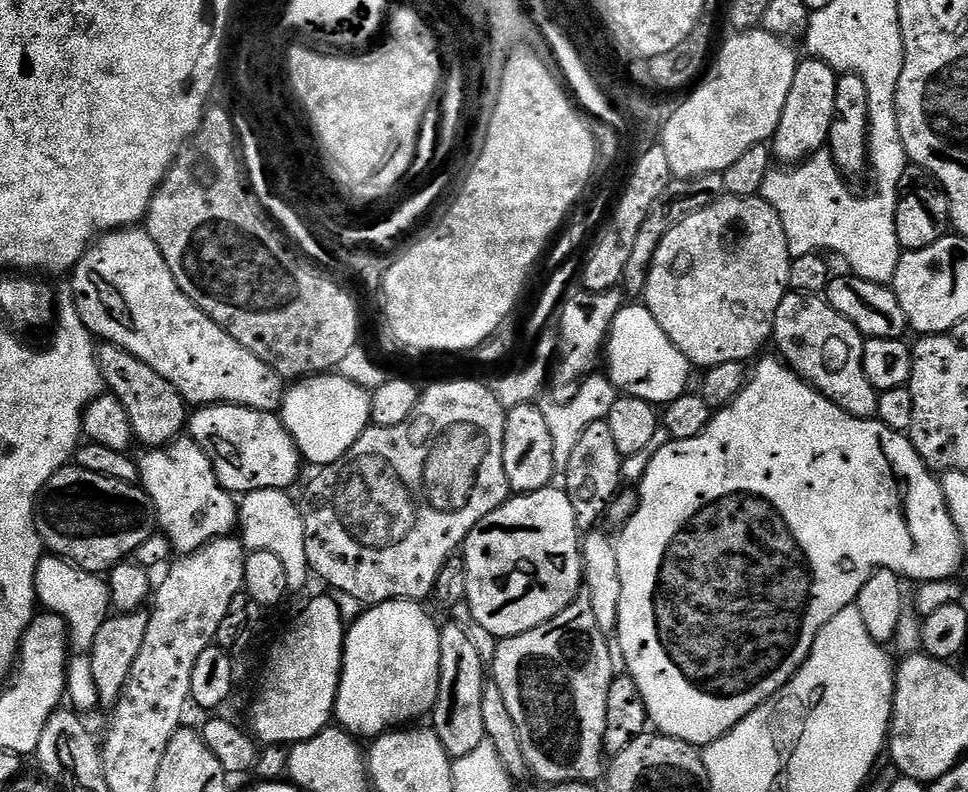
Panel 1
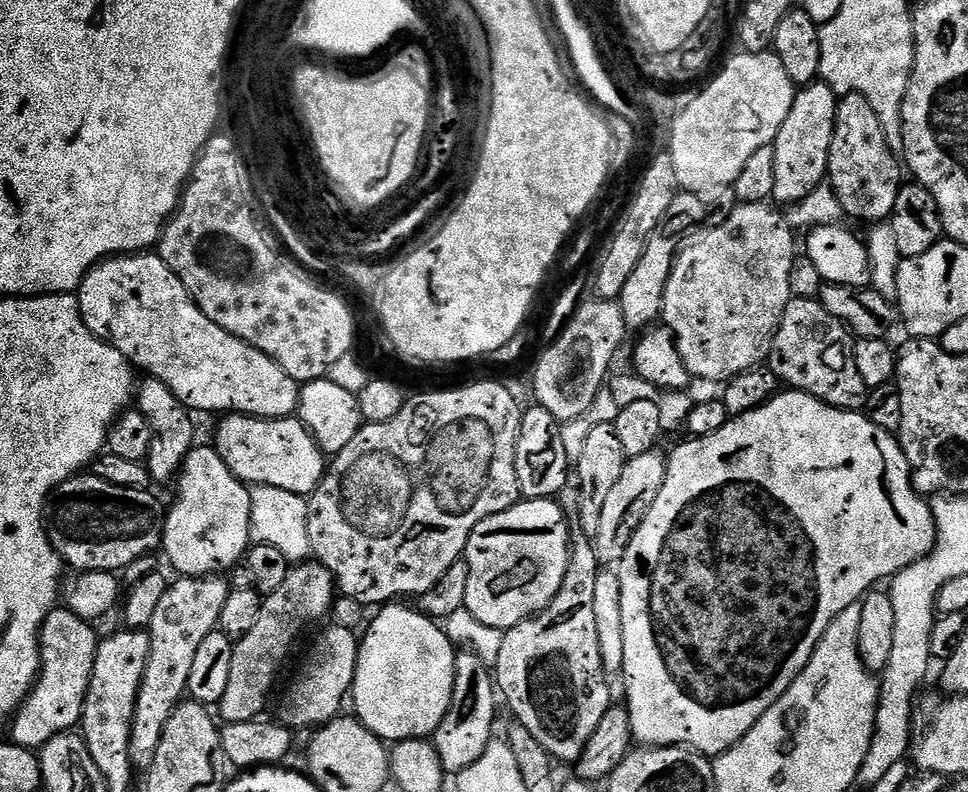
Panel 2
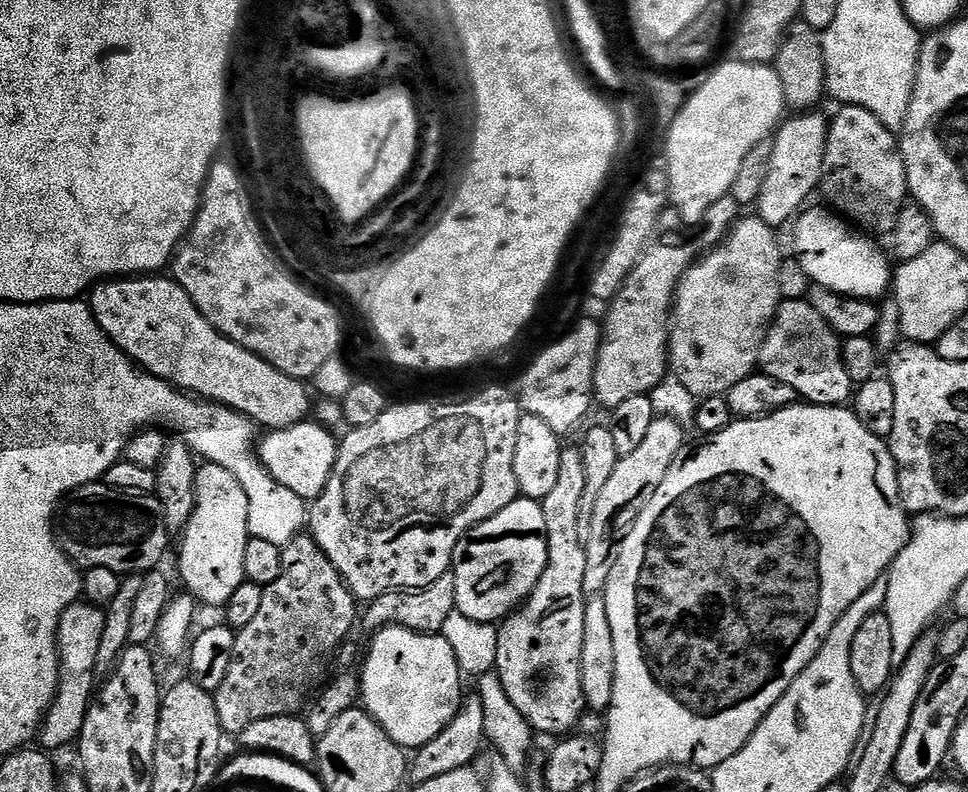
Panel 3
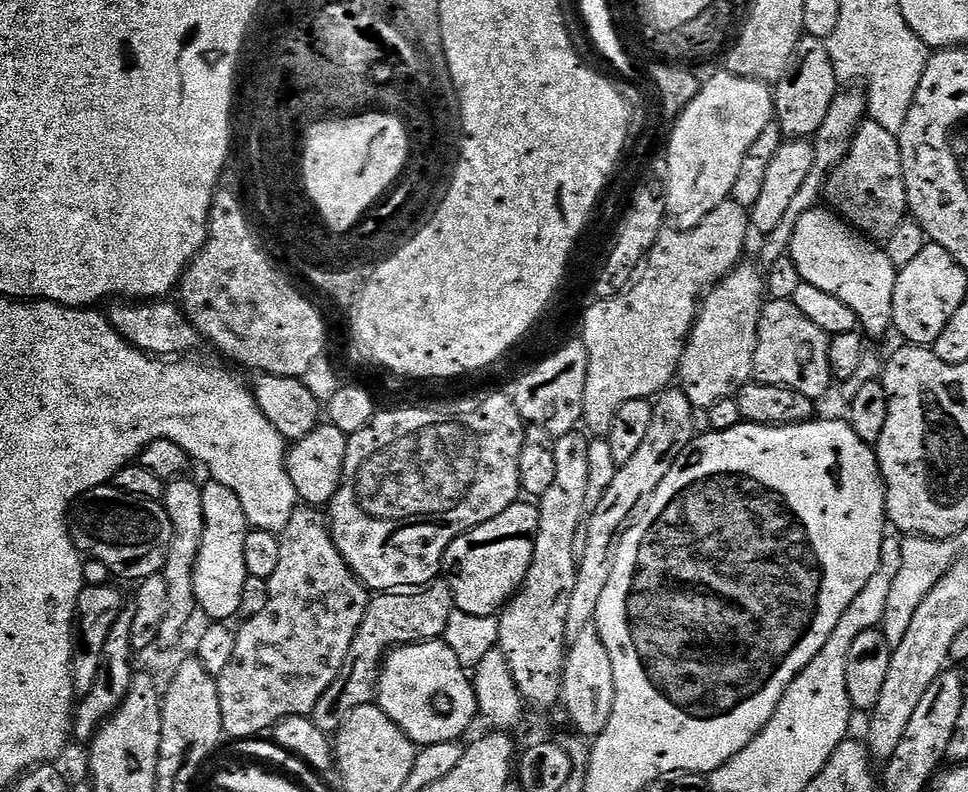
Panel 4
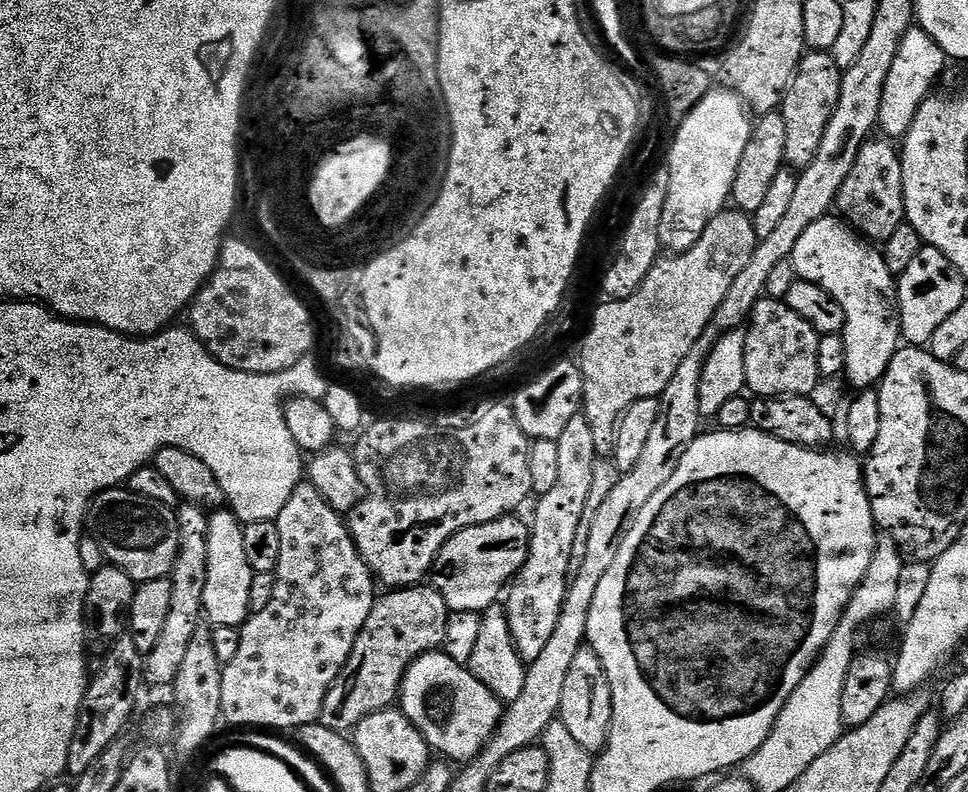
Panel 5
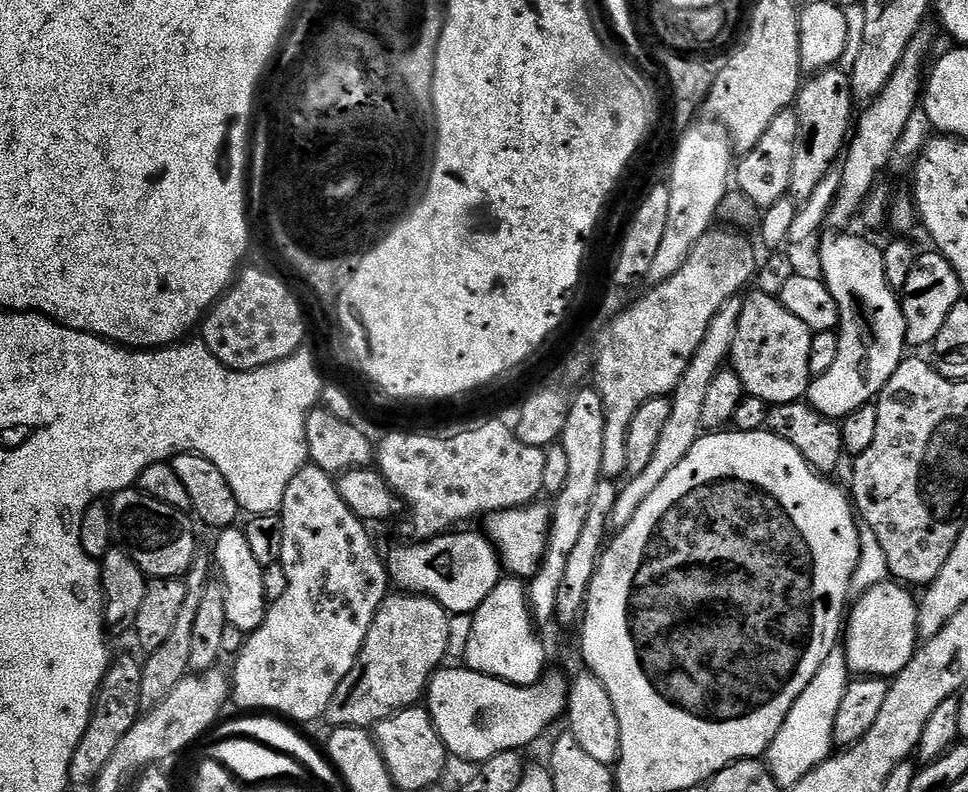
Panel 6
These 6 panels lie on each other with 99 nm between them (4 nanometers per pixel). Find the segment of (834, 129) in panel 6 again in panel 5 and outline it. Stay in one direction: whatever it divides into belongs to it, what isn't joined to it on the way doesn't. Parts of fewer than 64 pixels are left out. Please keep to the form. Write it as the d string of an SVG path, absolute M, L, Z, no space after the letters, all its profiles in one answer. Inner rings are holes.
M808 50L800 59L800 68L796 77L788 87L784 103L779 111L786 122L786 154L785 165L792 170L803 170L814 162L818 148L822 146L822 138L826 135L826 126L834 118L834 110L842 94L842 78L844 72L837 64L836 57L828 50Z

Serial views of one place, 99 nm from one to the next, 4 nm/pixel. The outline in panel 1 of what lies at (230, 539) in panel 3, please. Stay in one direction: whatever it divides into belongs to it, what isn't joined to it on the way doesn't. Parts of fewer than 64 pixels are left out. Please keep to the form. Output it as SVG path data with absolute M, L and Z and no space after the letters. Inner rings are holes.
M177 438L139 457L140 484L156 508L159 531L180 554L200 551L205 544L233 535L238 528L238 504L233 493L221 488L210 458L191 438Z

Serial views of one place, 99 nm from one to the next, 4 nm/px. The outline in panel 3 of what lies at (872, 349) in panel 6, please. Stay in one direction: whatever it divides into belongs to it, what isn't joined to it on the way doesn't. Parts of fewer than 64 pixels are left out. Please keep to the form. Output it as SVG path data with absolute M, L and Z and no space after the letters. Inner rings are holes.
M824 206L811 208L801 211L794 220L795 255L802 270L806 270L809 281L821 288L837 289L843 296L853 296L869 302L879 301L889 291L894 280L893 269L888 269L890 260L885 249L876 248L875 239L845 222L835 211Z

